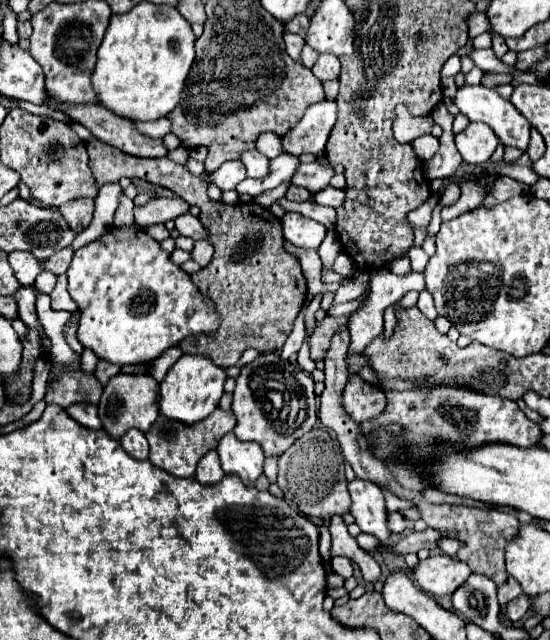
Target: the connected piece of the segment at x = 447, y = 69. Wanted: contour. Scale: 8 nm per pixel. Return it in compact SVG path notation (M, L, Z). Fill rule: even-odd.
M453 55L453 57L449 57L447 63L443 65L441 75L443 75L443 77L453 77L453 75L459 73L459 69L461 69L461 57L459 57L459 55Z

